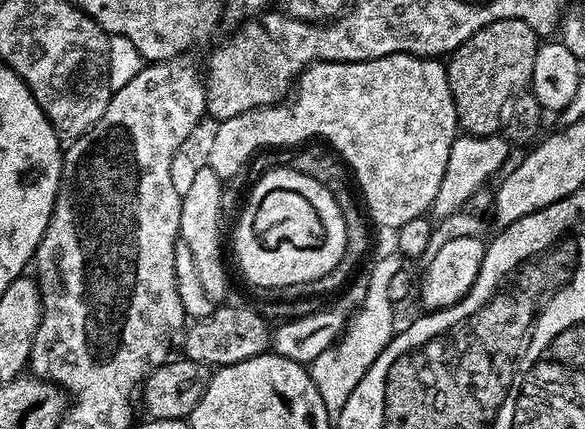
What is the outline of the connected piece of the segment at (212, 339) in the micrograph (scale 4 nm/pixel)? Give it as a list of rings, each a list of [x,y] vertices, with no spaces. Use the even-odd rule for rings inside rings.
[[[227,304],[213,307],[205,320],[197,320],[187,325],[182,336],[183,355],[187,359],[209,366],[223,366],[263,356],[269,351],[270,324],[267,324],[252,308],[239,308],[236,304]]]

